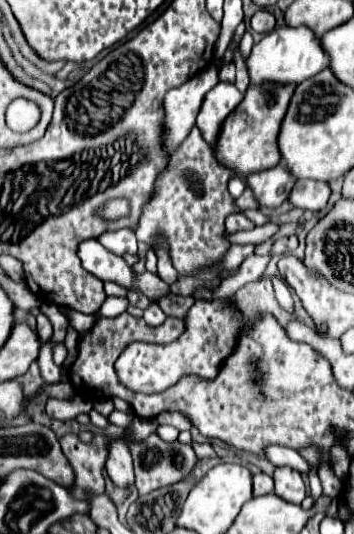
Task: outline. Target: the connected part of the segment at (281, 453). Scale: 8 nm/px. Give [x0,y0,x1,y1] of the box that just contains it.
[265,446,311,474]

